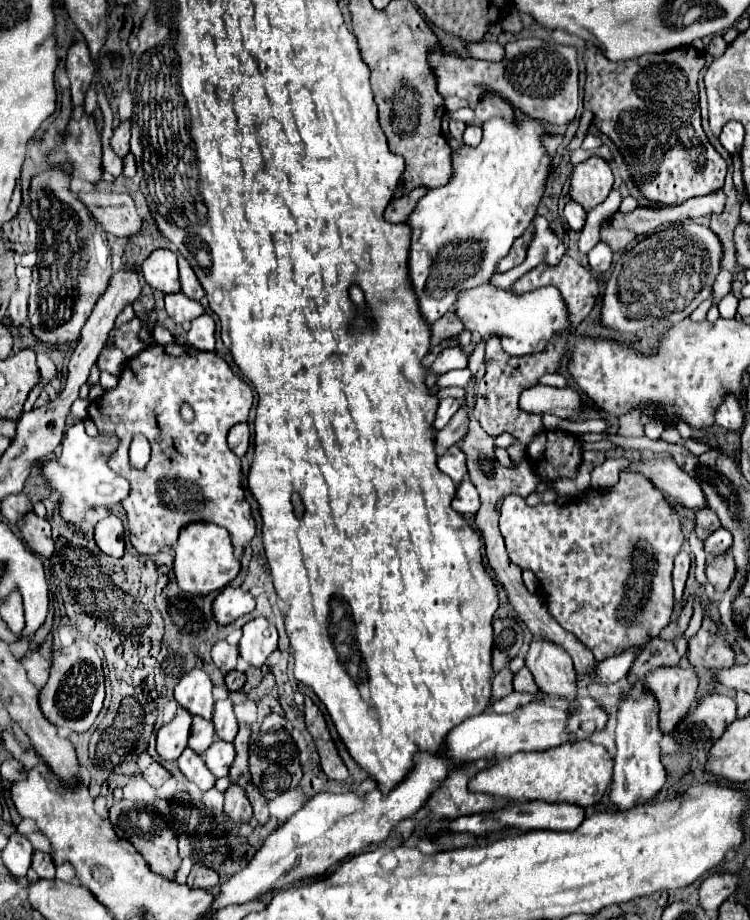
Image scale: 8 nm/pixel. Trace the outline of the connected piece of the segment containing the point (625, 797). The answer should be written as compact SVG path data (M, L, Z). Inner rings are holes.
M638 684L626 688L622 696L622 704L618 704L618 726L616 726L616 758L614 758L614 776L610 784L610 802L618 812L626 812L638 804L650 802L658 796L666 782L666 772L660 762L660 738L662 732L658 728L658 704L654 696L646 694L640 688L640 696L632 696L638 690Z

